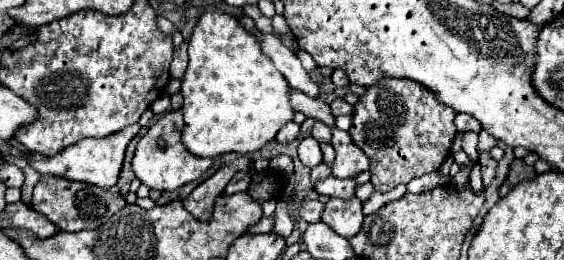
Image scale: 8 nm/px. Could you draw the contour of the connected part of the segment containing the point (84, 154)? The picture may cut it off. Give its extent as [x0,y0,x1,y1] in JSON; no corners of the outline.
[31,123,141,189]

